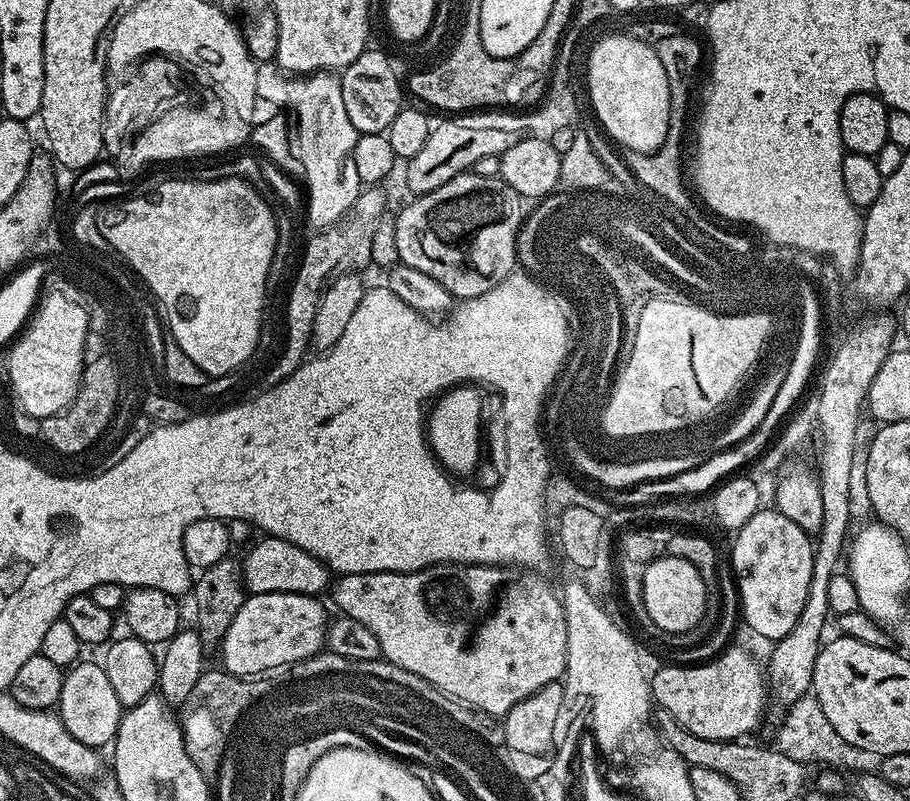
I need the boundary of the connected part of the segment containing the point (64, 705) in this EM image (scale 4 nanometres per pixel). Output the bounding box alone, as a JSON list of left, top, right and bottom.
[58,662,122,750]

